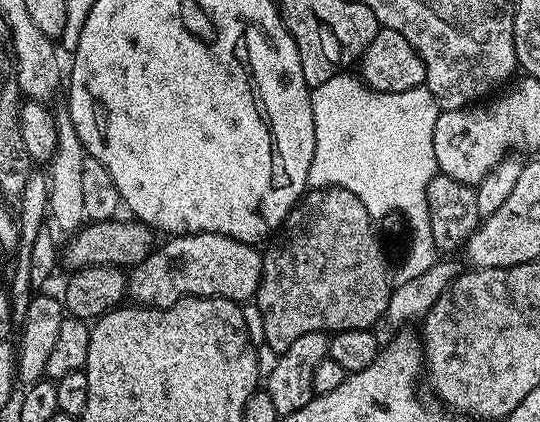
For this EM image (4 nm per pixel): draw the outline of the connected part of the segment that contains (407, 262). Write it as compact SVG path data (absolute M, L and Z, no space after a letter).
M351 73L329 77L311 93L315 152L309 165L307 186L311 189L340 187L365 205L372 220L380 221L396 211L411 230L407 252L389 271L392 288L416 280L437 260L429 221L426 187L437 174L433 153L433 129L440 113L439 102L427 86L401 93L373 91Z

